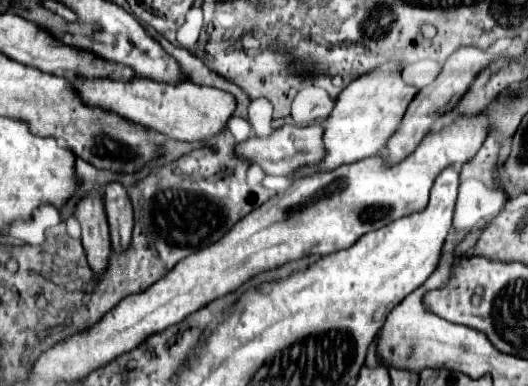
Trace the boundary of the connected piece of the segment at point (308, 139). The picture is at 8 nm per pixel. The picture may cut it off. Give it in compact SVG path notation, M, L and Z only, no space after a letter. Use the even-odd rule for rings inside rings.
M313 124L307 128L297 128L297 126L283 126L275 130L267 138L247 138L245 142L239 142L237 154L241 158L247 158L263 168L265 174L275 174L275 176L293 176L303 168L303 164L315 164L315 160L323 160L323 126Z

